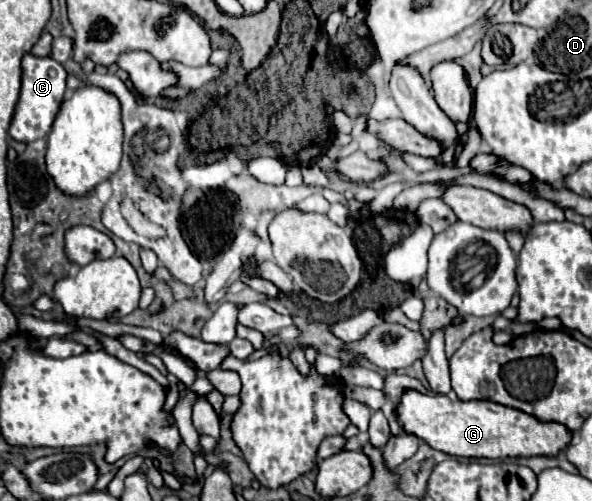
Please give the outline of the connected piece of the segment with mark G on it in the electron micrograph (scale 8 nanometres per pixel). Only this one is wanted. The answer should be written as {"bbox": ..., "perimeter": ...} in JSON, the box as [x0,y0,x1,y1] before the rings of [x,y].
{"bbox":[399,390,573,458],"perimeter":[[[407,390],[401,396],[399,420],[405,430],[425,440],[431,448],[459,458],[529,458],[557,456],[571,444],[573,432],[559,422],[541,422],[517,408],[489,400],[463,402],[451,396],[427,396]]]}

